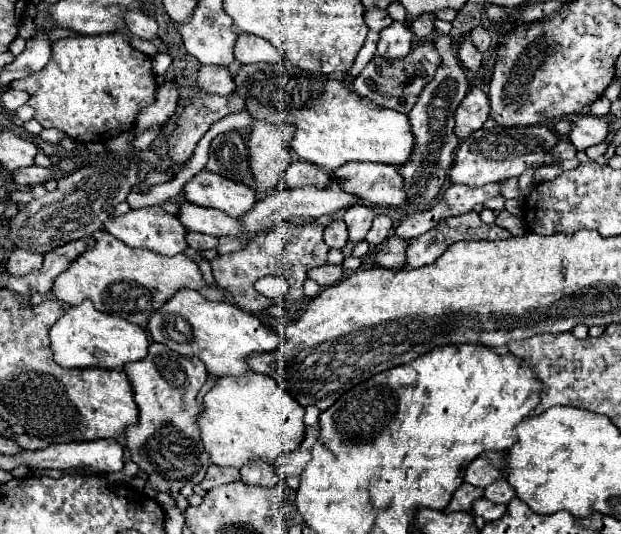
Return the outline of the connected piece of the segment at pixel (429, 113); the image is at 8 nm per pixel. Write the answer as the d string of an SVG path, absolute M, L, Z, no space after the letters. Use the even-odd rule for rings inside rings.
M450 48L440 50L442 64L436 70L436 76L432 82L422 90L418 102L410 110L410 126L414 134L414 150L408 162L398 166L398 174L404 180L404 190L406 190L406 202L410 206L428 206L442 190L442 184L446 180L446 174L452 166L452 158L456 152L456 146L460 140L454 134L454 112L462 98L468 92L468 78L466 72L462 70L460 62L454 58Z

